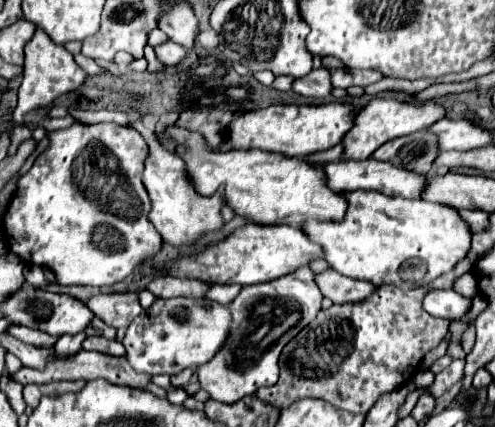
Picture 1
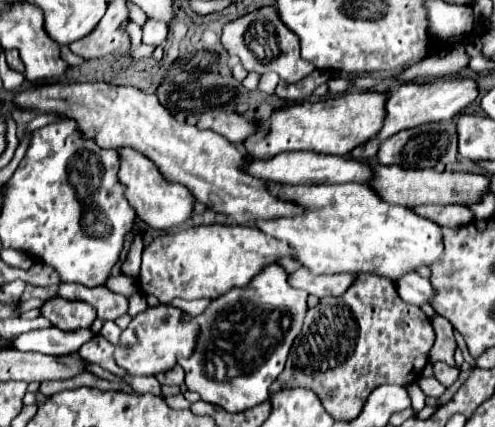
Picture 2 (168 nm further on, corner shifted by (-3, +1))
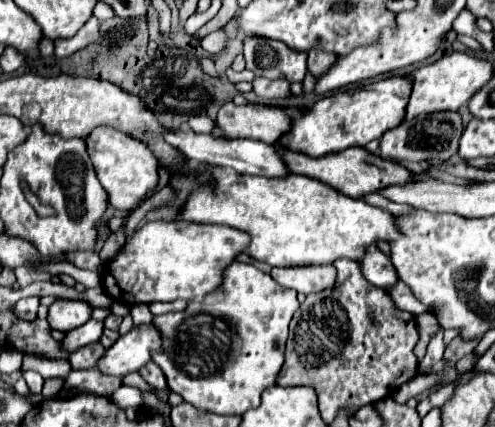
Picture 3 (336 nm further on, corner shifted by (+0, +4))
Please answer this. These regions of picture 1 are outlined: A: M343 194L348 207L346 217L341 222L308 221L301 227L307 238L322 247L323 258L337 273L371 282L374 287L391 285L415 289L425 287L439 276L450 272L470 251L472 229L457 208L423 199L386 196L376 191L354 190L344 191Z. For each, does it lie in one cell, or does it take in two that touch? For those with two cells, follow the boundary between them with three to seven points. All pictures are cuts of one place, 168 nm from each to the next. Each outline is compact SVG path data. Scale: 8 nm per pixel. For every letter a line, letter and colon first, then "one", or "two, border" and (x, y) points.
A: one

